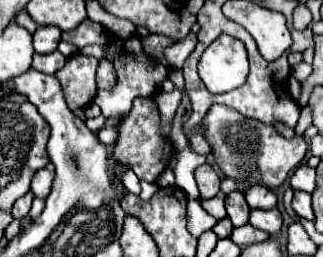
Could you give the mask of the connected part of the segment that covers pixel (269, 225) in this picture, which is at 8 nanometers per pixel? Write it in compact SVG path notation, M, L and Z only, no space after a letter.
M253 209L251 211L251 219L249 223L269 235L277 235L281 225L283 225L283 217L279 213L279 209L269 209L269 211L259 211L259 209Z

